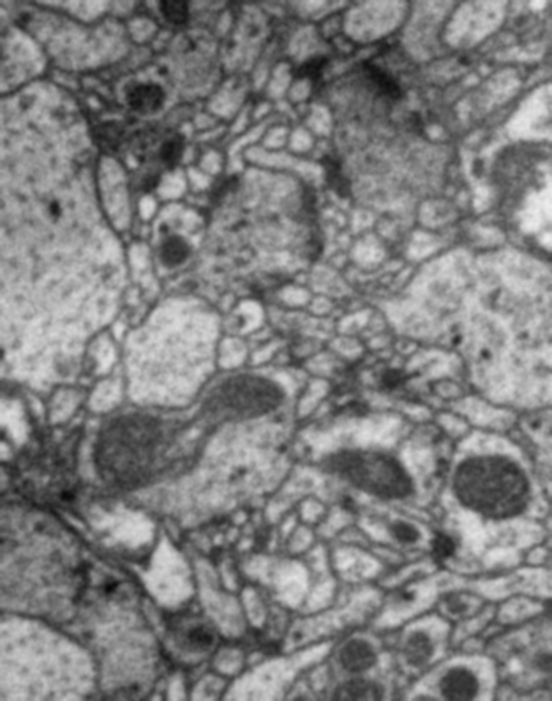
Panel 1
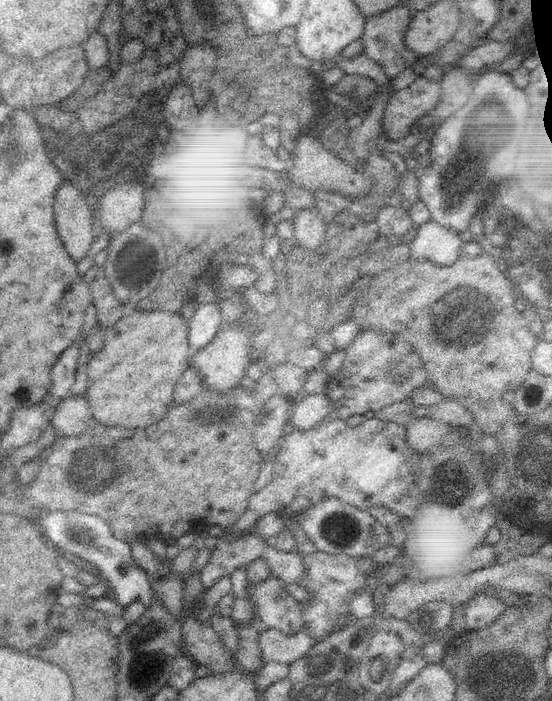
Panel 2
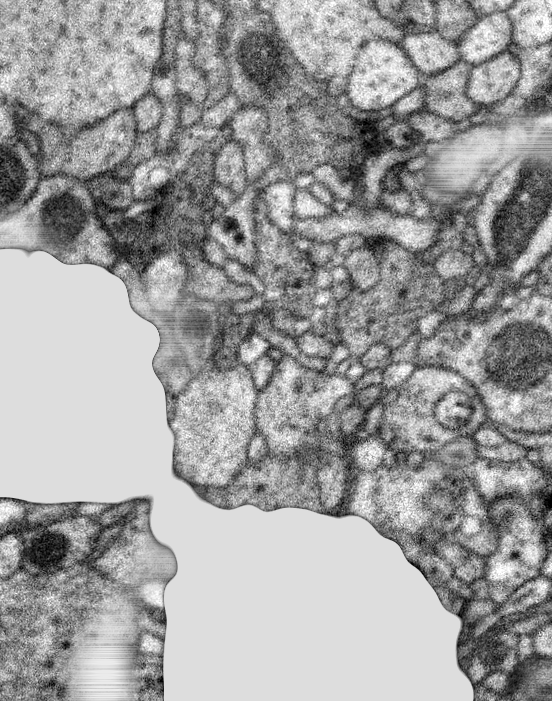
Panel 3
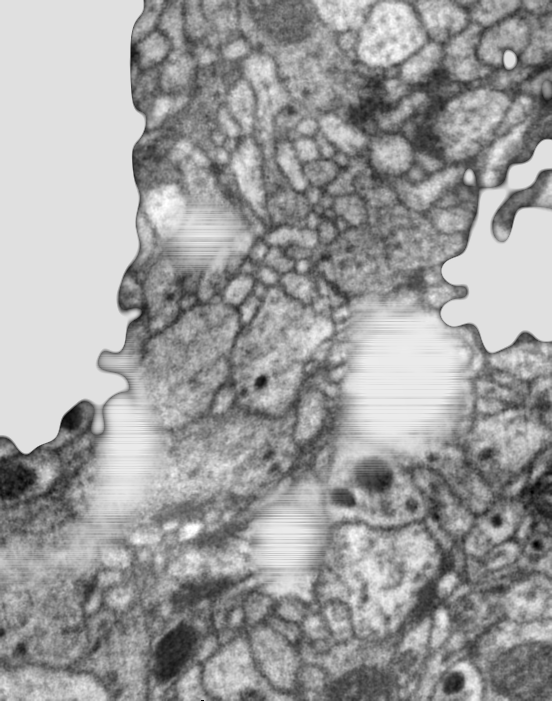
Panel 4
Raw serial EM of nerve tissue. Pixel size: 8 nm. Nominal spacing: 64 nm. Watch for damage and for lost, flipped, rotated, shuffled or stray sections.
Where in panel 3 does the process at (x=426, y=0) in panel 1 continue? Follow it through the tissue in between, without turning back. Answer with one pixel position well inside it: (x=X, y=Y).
(x=445, y=93)

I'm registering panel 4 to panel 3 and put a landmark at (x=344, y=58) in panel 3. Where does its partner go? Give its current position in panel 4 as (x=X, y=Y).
(x=355, y=12)

